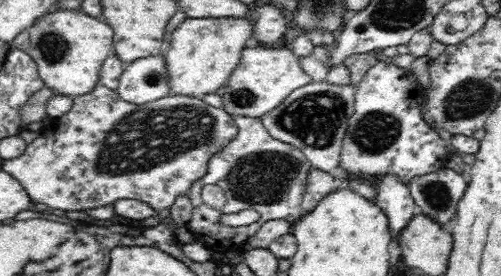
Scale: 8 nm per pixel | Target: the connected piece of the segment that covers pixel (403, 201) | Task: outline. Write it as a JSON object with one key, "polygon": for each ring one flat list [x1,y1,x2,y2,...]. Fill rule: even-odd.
{"polygon":[[385,175,376,181,379,191,376,204,387,217,391,240,398,242,398,236,415,216,413,197,408,186,402,184,395,175]]}

